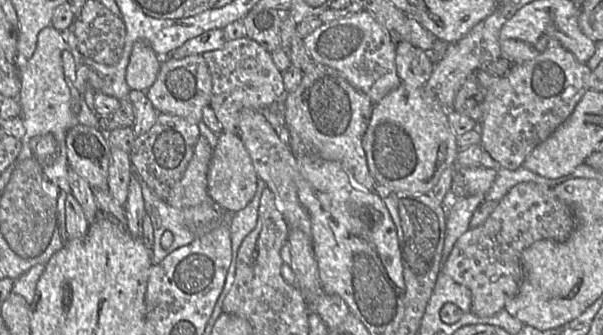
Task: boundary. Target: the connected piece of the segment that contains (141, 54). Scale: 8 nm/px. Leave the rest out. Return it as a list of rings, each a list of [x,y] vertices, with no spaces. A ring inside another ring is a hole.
[[[143,40],[134,43],[125,79],[131,90],[146,91],[156,80],[161,57]]]

